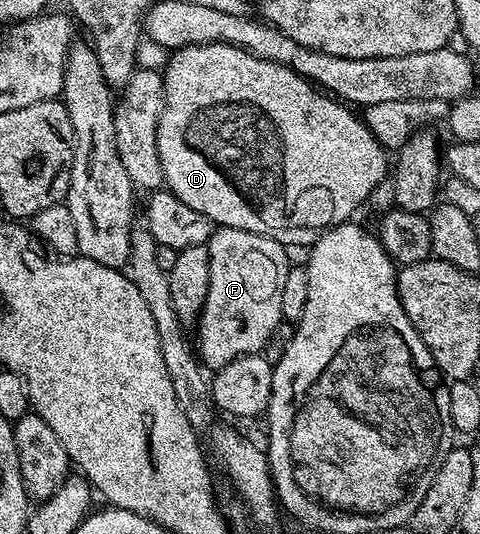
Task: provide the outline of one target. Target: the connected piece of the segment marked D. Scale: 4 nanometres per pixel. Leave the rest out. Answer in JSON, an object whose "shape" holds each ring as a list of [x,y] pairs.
{"shape":[[[205,43],[192,44],[190,47],[179,47],[172,52],[169,64],[163,67],[165,80],[165,107],[159,117],[157,126],[157,152],[165,178],[164,186],[183,205],[191,205],[195,213],[203,213],[217,227],[234,227],[250,231],[263,237],[271,237],[285,244],[286,248],[308,248],[325,231],[348,223],[362,206],[366,206],[369,194],[387,177],[385,171],[385,156],[387,151],[373,135],[368,125],[360,118],[352,115],[350,108],[344,102],[330,97],[324,90],[318,89],[312,82],[283,64],[272,63],[260,59],[259,56],[245,51],[235,44]]]}

